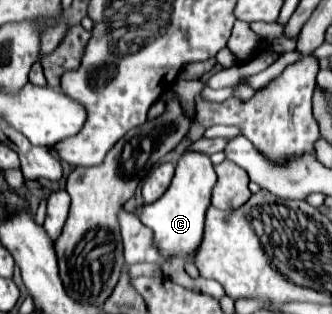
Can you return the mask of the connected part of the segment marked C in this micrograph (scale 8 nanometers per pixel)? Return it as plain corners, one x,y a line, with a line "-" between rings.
185,153
175,167
175,175
167,191
155,203
141,207
139,219
153,231
153,245
161,253
163,261
171,261
173,257
183,257
185,261
193,261
203,239
205,213
211,203
211,189
215,181
217,175
207,155

